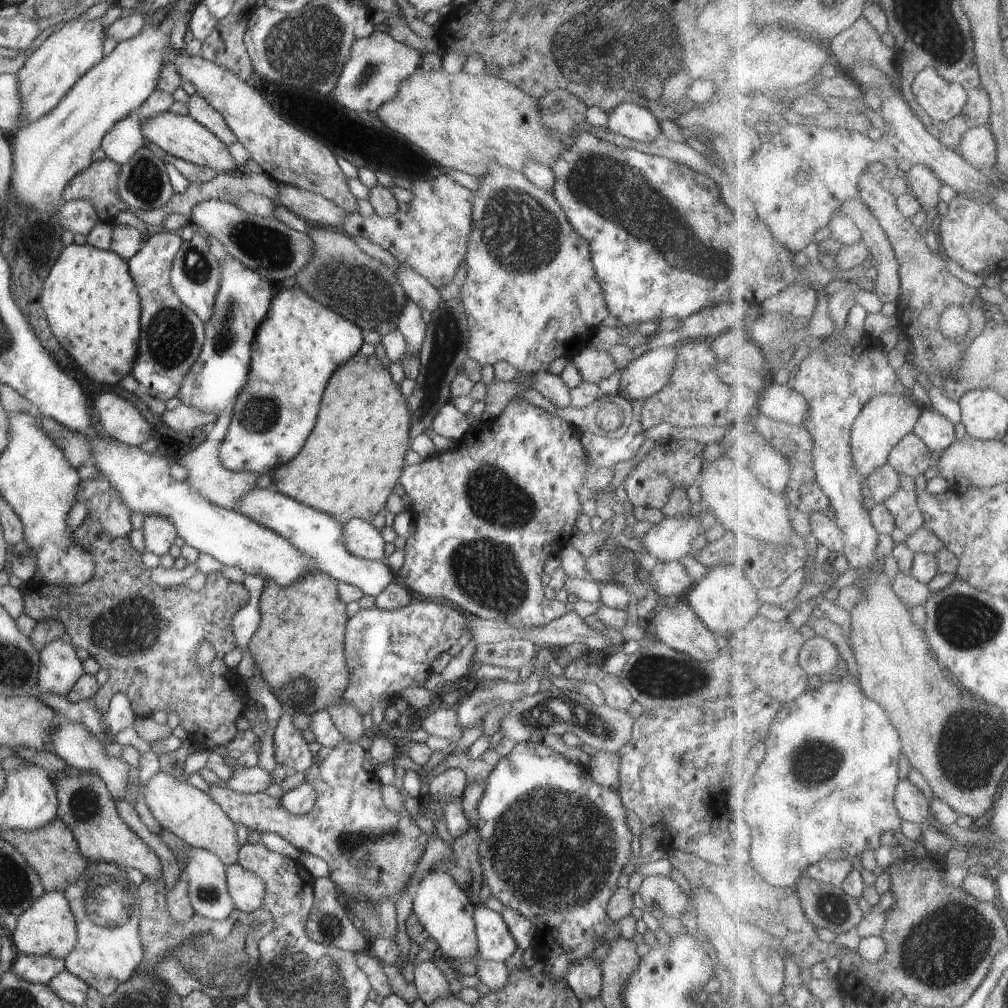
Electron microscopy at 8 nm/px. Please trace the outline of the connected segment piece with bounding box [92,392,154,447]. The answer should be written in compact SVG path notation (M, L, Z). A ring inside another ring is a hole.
M102 393L98 404L92 405L92 410L98 413L108 437L135 447L140 447L153 438L152 426L134 404L114 393Z

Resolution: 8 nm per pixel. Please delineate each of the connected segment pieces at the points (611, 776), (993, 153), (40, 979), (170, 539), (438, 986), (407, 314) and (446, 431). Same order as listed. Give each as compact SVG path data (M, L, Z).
M596 750L595 755L590 756L588 772L596 784L604 788L618 789L620 784L620 756L604 750Z
M989 125L969 130L958 151L981 171L998 165L998 140Z
M19 953L10 968L14 976L32 984L47 984L64 970L65 960L56 960L50 956L28 956L22 953Z
M143 516L142 532L146 551L162 557L169 553L170 546L178 537L176 526L164 516Z
M432 960L414 962L413 968L414 986L426 1006L430 1006L436 998L448 996L451 993L446 976Z
M406 296L406 304L396 319L397 329L406 338L406 360L418 356L426 338L426 326L422 321L422 308L412 298Z
M448 401L434 417L429 429L455 443L462 441L470 433L470 422L465 414L454 408Z

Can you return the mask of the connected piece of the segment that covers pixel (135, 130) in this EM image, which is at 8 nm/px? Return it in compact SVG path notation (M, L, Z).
M136 111L130 112L126 114L126 118L116 120L114 126L104 134L101 148L106 157L114 160L116 164L123 165L130 162L132 156L144 146L142 138L141 119Z

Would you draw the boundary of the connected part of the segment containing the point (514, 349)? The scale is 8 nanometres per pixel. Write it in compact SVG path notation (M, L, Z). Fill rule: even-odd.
M492 164L488 174L484 178L480 178L480 188L474 191L474 198L472 199L472 216L472 232L470 233L465 258L466 280L464 280L464 284L460 288L462 304L468 315L470 333L470 340L466 350L467 358L472 358L472 360L481 365L494 365L500 360L506 361L514 366L516 370L526 373L540 372L540 370L548 371L550 363L554 362L556 358L572 360L578 352L586 349L588 342L592 340L601 322L609 315L604 296L602 296L600 282L594 276L594 266L592 266L592 261L590 260L590 244L588 244L588 240L584 240L572 228L551 190L547 191L538 188L521 172L510 172L508 168L502 168L500 164Z

